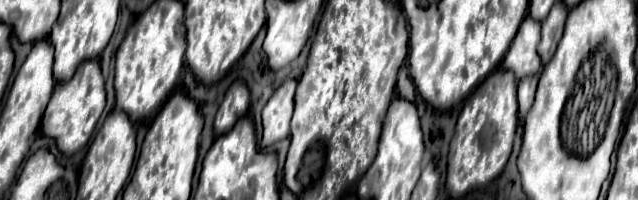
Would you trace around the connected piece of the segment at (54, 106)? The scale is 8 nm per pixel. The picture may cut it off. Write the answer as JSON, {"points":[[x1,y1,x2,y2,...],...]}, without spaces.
{"points":[[86,60,86,64,78,68,72,80,58,84,54,88,54,94,42,118,42,134,46,138,52,138,62,154,72,156,78,150,82,150,92,138,92,132,104,112,104,106,106,106,106,92,104,92,104,78,100,72,100,64,96,60]]}

